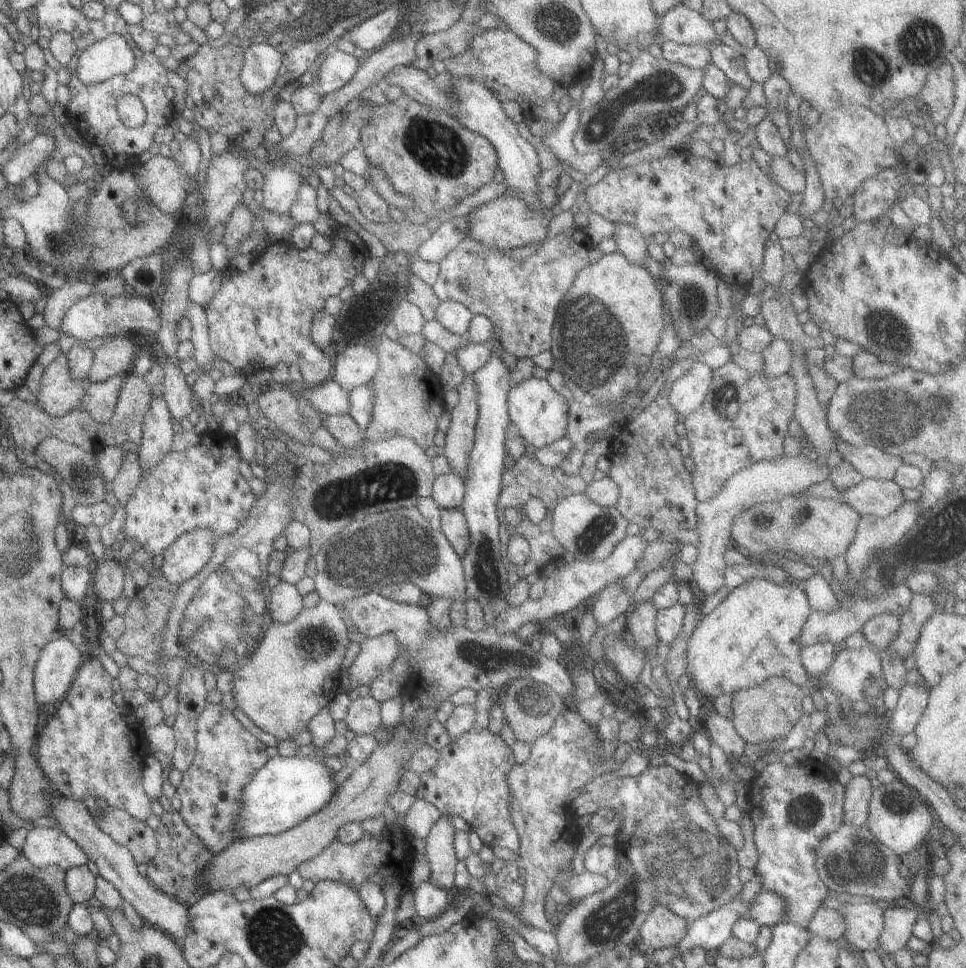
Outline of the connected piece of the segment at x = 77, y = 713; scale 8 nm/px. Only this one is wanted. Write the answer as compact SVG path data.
M97 658L87 659L73 676L69 688L63 698L55 705L55 713L45 722L45 726L36 736L34 746L37 747L37 768L43 778L47 778L57 795L66 799L83 800L87 796L103 800L107 807L123 809L137 820L144 821L149 816L152 800L143 792L141 772L144 758L147 756L147 739L134 709L127 704L113 704L110 676Z

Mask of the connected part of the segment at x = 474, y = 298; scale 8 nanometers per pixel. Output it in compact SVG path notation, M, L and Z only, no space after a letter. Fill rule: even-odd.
M577 226L565 228L553 238L546 236L540 243L539 248L527 258L513 260L511 256L503 254L504 251L487 248L465 236L453 250L449 250L439 262L436 262L439 272L430 286L431 290L440 301L457 301L473 315L486 316L492 322L495 336L507 354L517 359L531 358L539 352L550 350L551 334L549 332L551 332L551 324L553 324L558 304L577 276L577 272L589 264L587 252L594 244L589 240L586 230Z

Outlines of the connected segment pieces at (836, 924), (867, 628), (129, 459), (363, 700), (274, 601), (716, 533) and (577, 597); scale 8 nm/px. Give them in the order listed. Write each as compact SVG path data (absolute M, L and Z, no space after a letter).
M821 905L809 918L806 931L811 934L811 937L834 941L842 938L845 922L837 910Z
M891 612L875 614L865 620L860 632L869 646L875 646L879 650L885 649L899 632L899 618Z
M125 452L117 474L109 483L109 489L120 505L129 500L129 496L133 494L133 490L139 484L140 476L141 468L139 468L138 455L133 452Z
M371 695L355 698L349 704L343 721L355 735L372 735L380 726L380 702Z
M283 581L268 590L266 605L270 620L278 623L289 622L303 608L295 585Z
M806 451L797 456L786 456L784 453L771 460L762 460L743 468L729 476L719 489L719 492L709 500L699 501L695 507L697 524L692 531L697 536L697 556L691 562L692 580L704 596L714 594L723 585L723 571L725 550L731 545L730 526L733 518L742 510L771 501L779 500L787 495L805 492L808 486L828 478L830 468L827 465L817 465L815 461L807 459Z
M625 535L623 540L611 550L611 554L599 562L579 562L571 560L559 566L554 566L551 573L546 574L543 596L536 601L527 600L517 606L508 606L505 610L499 612L494 618L493 628L499 636L504 634L516 635L517 630L523 624L540 624L543 620L549 619L556 621L563 612L577 608L586 598L599 592L611 582L620 581L628 573L632 572L635 564L639 562L645 546L645 539L640 535Z

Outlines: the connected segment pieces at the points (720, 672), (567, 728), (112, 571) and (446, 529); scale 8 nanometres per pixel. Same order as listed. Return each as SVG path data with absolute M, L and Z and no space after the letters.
M762 576L751 578L741 586L733 588L709 614L699 617L689 637L685 650L685 666L691 678L690 684L695 687L701 698L713 700L717 696L730 695L737 690L751 688L768 678L782 676L797 684L799 688L805 688L810 696L815 688L801 666L798 637L810 611L805 592L797 586L797 580L791 576L787 576L783 584L774 584Z
M567 705L557 715L553 726L530 744L525 762L513 764L505 776L505 784L509 789L509 816L518 834L516 854L518 864L523 867L523 876L519 879L523 886L523 900L516 916L521 924L529 928L551 930L553 923L543 909L544 898L554 885L553 878L557 876L557 870L570 866L575 855L575 834L565 828L569 819L574 817L568 812L568 801L583 784L603 772L625 778L639 776L647 768L651 752L644 749L632 751L623 762L615 762L613 758L601 756L597 739L593 728Z
M105 560L99 566L92 568L92 582L90 593L100 601L111 603L123 590L123 569L122 565L110 560Z
M460 508L454 509L439 509L440 531L447 542L453 547L455 554L461 558L467 550L469 544L469 532L465 526L465 518Z

